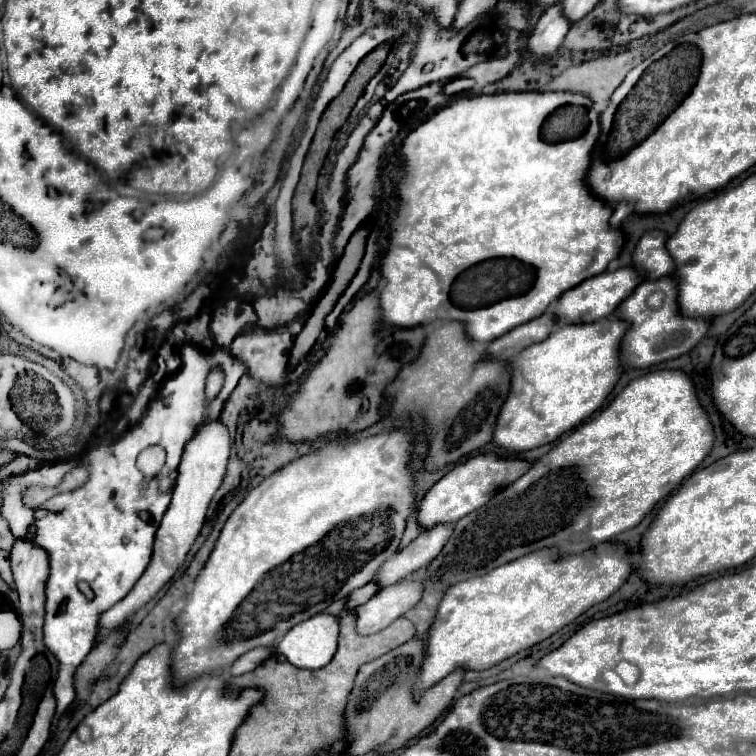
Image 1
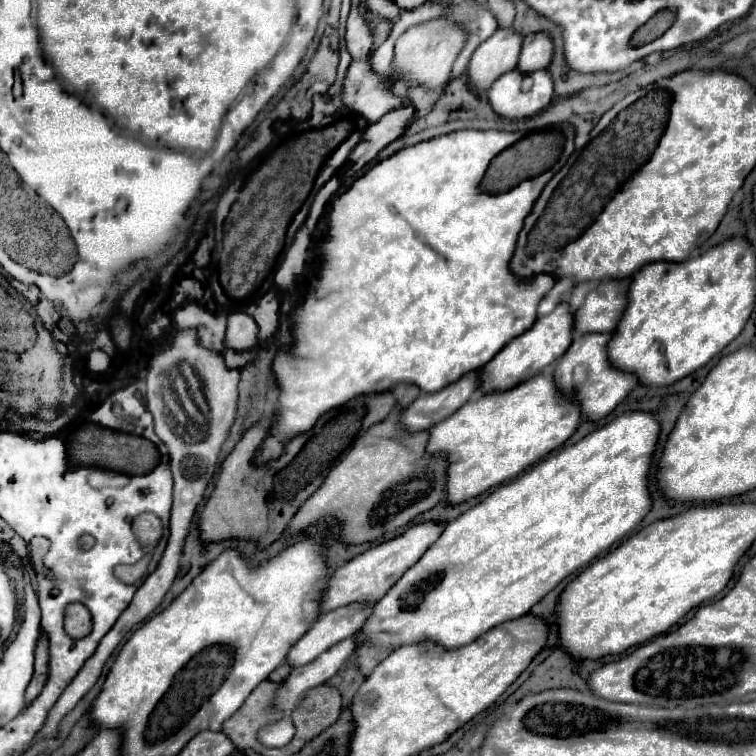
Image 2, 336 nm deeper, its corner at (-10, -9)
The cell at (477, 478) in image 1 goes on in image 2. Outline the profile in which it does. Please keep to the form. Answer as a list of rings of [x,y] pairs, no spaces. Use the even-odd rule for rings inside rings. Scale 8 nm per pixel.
[[[425,521],[425,523],[413,525],[403,535],[371,547],[365,553],[351,559],[347,565],[339,567],[333,573],[333,577],[329,579],[327,593],[325,593],[323,605],[321,605],[323,611],[327,613],[331,609],[349,605],[353,601],[379,601],[395,585],[395,581],[399,581],[399,577],[415,561],[419,561],[419,557],[423,557],[425,549],[429,549],[439,539],[439,533],[443,533],[443,529],[445,529],[445,523],[435,523],[435,521]]]

